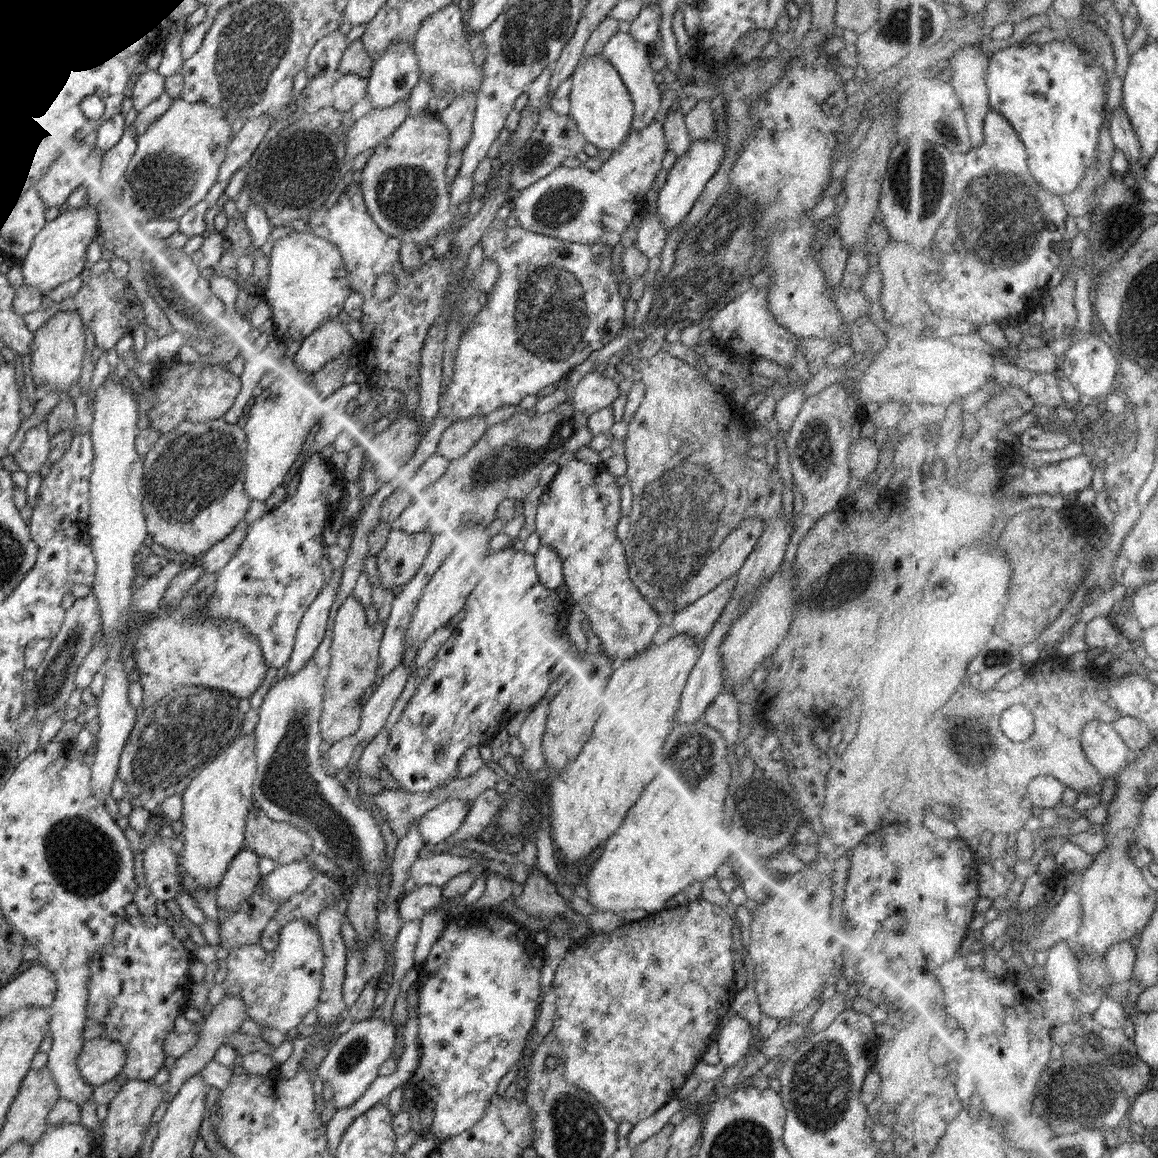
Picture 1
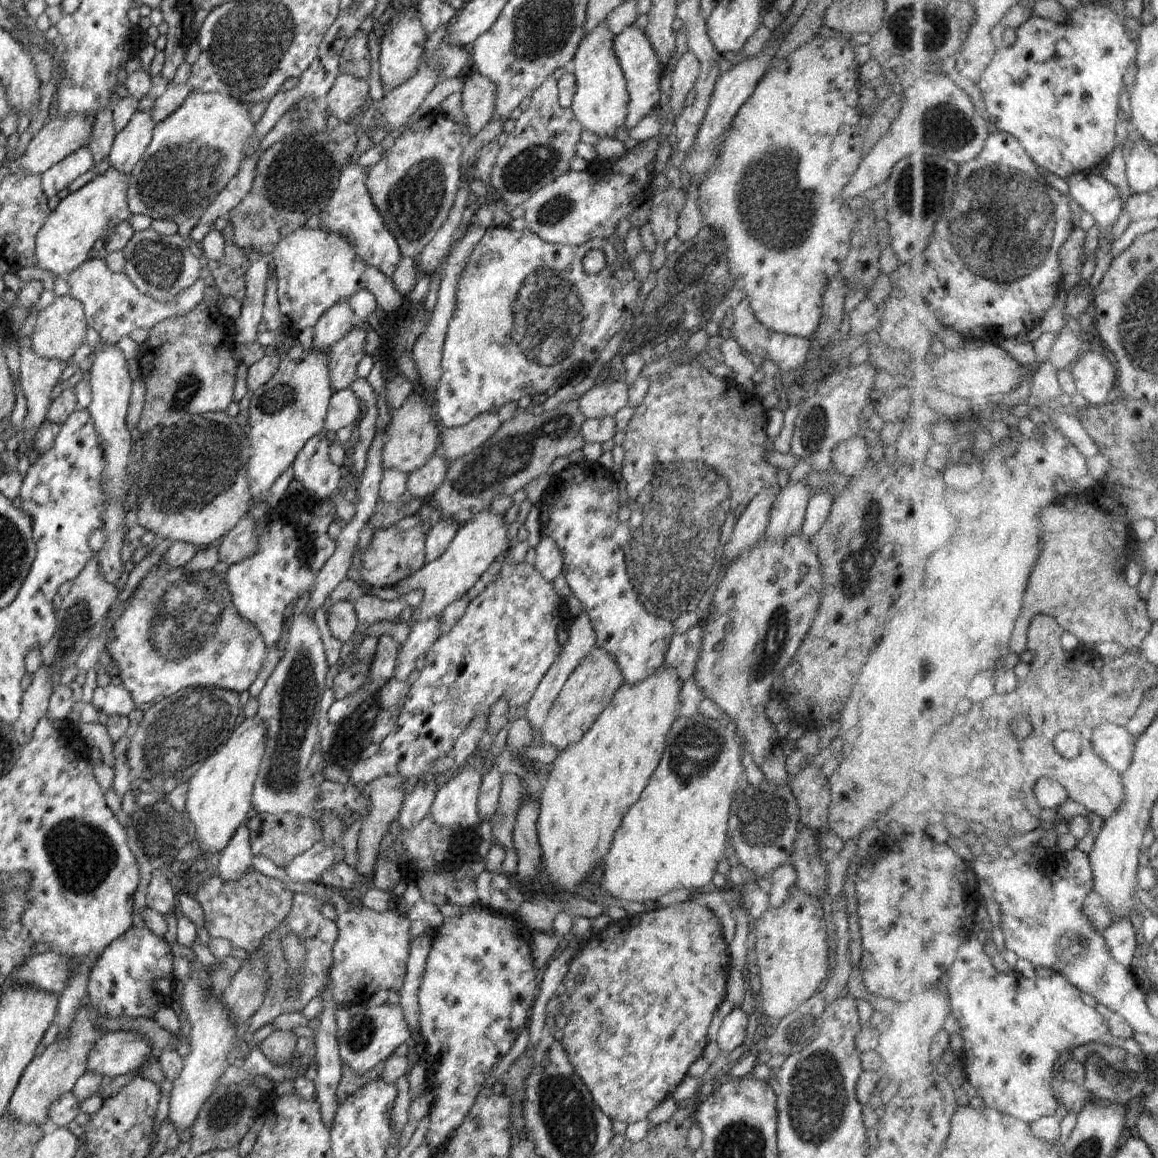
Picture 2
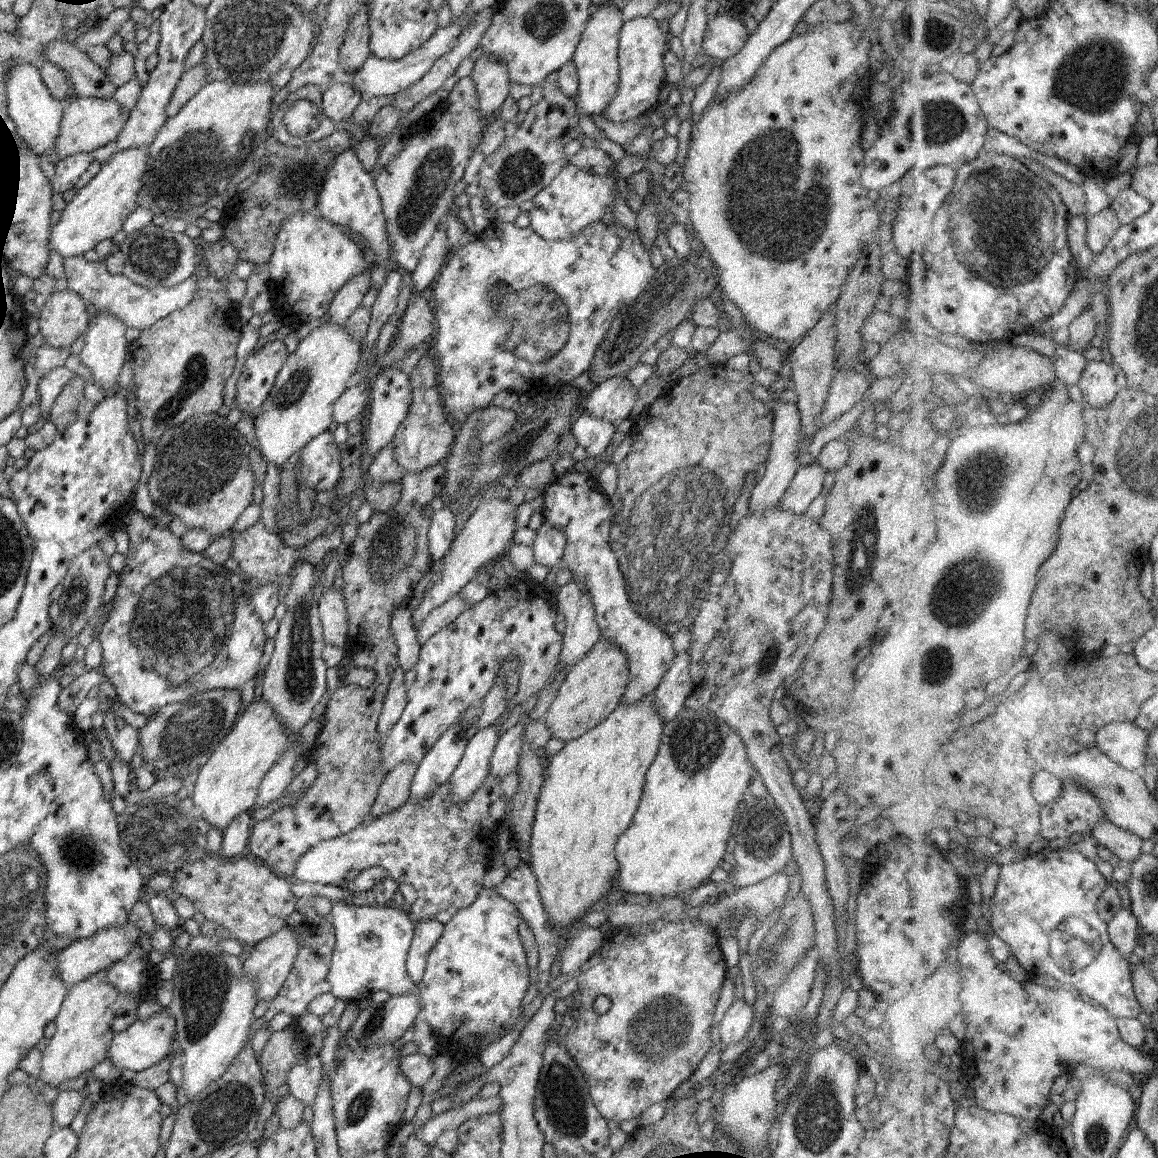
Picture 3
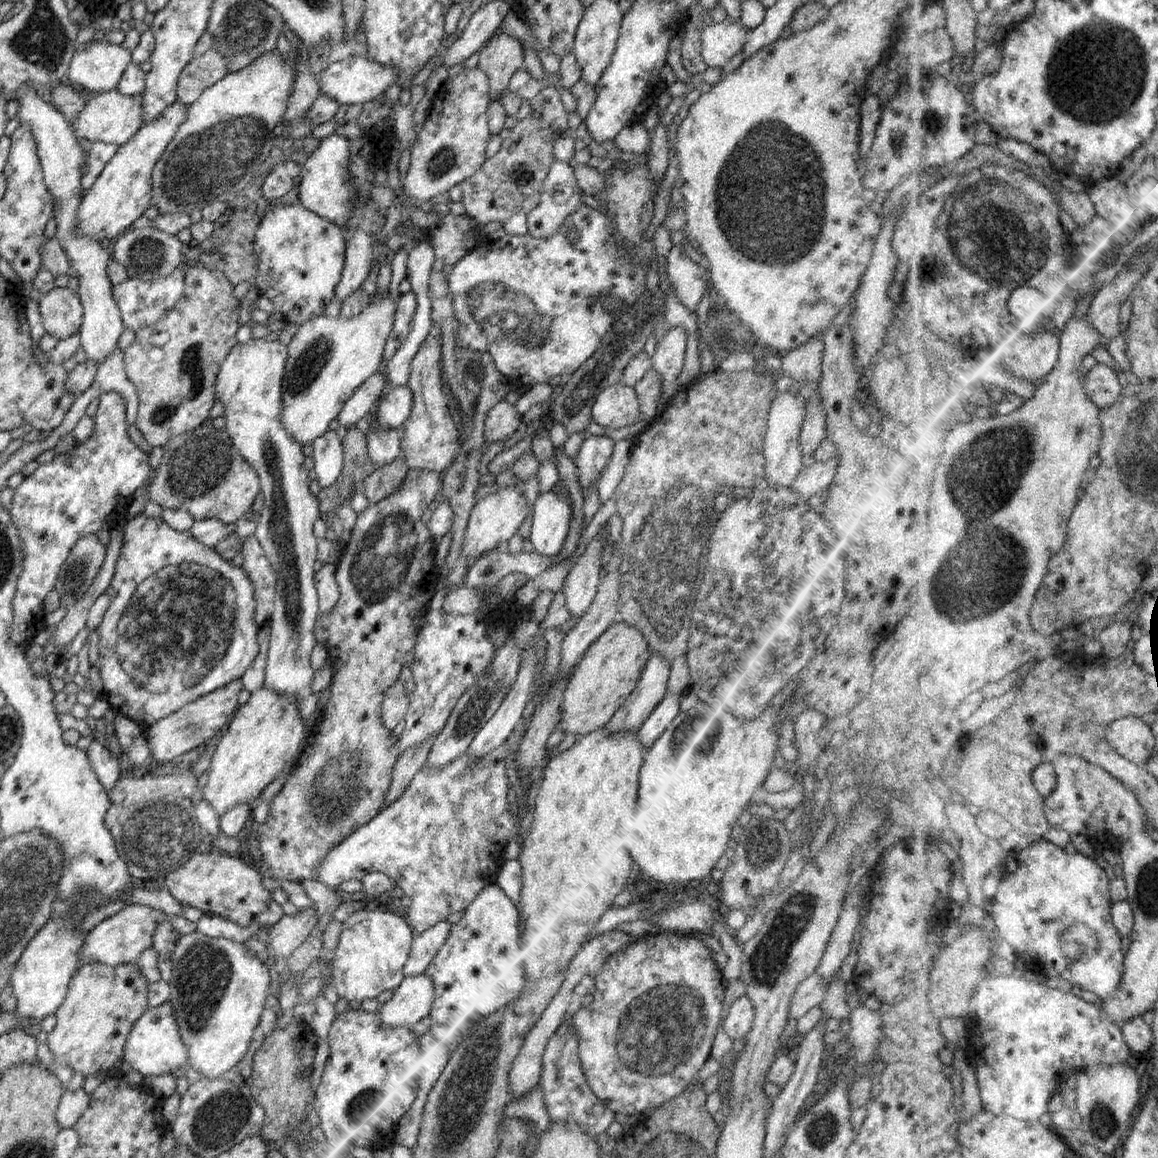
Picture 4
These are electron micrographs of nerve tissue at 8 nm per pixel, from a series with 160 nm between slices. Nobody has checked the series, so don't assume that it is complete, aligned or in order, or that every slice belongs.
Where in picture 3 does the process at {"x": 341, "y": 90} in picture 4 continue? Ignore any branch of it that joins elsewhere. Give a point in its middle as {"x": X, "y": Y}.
{"x": 377, "y": 78}

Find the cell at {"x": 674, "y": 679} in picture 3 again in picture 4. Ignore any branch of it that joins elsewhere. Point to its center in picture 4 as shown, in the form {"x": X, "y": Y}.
{"x": 668, "y": 711}

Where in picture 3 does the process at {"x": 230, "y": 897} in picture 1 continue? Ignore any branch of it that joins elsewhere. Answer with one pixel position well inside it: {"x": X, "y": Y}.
{"x": 235, "y": 838}

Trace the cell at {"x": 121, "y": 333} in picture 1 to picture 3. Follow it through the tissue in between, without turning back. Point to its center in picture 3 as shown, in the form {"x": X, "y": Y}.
{"x": 138, "y": 308}

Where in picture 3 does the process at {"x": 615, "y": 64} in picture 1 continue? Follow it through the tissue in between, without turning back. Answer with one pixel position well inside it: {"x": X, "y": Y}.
{"x": 642, "y": 45}

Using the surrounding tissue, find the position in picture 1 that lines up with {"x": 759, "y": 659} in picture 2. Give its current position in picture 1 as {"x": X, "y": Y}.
{"x": 756, "y": 656}

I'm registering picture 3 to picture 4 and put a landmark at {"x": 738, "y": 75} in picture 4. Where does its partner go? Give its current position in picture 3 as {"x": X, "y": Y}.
{"x": 741, "y": 72}

